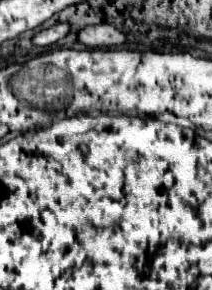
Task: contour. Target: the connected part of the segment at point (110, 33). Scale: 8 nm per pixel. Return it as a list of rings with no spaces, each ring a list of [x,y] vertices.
[[[93,25],[77,33],[77,39],[87,47],[119,47],[125,43],[125,35],[113,25]]]

